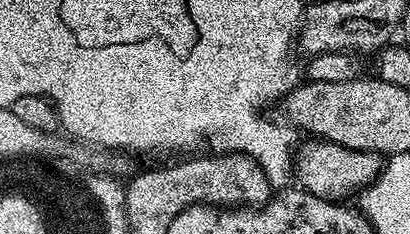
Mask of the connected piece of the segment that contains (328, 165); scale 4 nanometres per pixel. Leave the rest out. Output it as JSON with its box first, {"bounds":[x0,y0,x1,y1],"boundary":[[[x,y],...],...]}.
{"bounds":[293,139,384,203],"boundary":[[[321,139],[308,141],[307,145],[297,146],[293,172],[296,174],[296,181],[298,177],[297,184],[301,188],[325,201],[342,203],[350,199],[346,197],[353,198],[359,191],[365,190],[367,185],[374,184],[384,168],[383,158],[377,153],[346,149],[342,145]]]}

